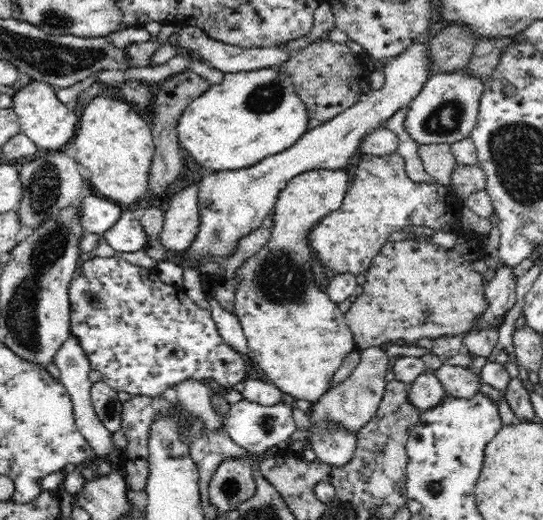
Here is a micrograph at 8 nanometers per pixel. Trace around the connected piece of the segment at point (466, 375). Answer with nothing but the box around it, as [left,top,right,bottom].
[433,364,480,397]

